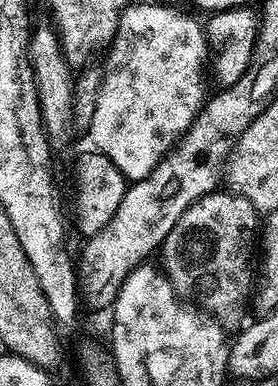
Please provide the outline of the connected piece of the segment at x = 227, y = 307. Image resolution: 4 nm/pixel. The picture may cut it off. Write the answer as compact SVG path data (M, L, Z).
M230 191L207 193L200 201L192 203L185 215L173 223L173 231L165 235L161 269L167 280L180 290L189 288L195 281L194 304L206 310L216 325L235 331L244 324L247 309L249 313L249 298L253 293L251 248L254 245L256 248L257 214L253 203Z

